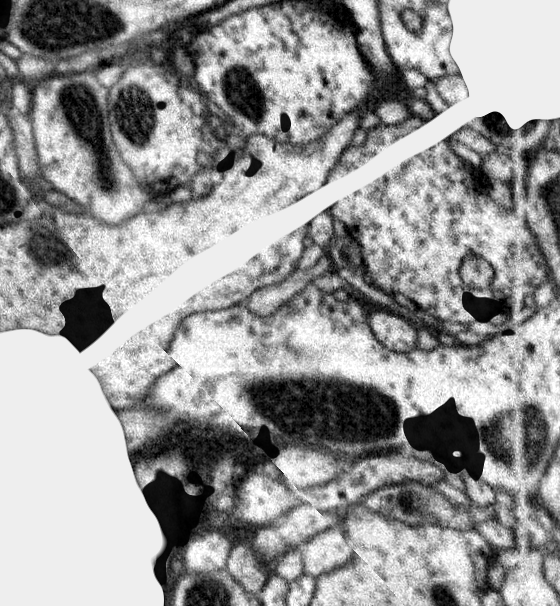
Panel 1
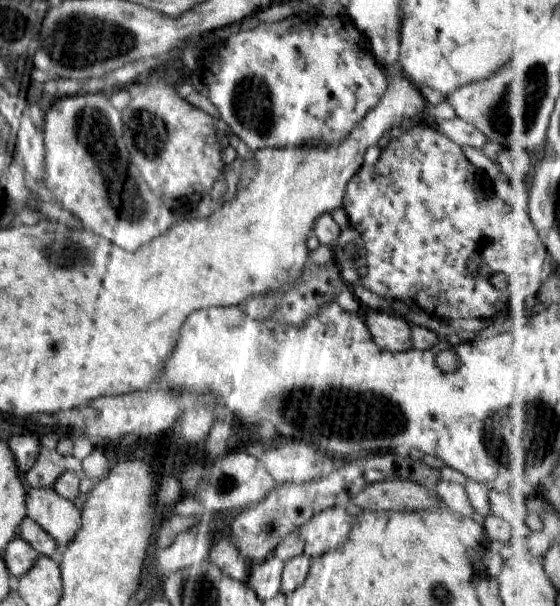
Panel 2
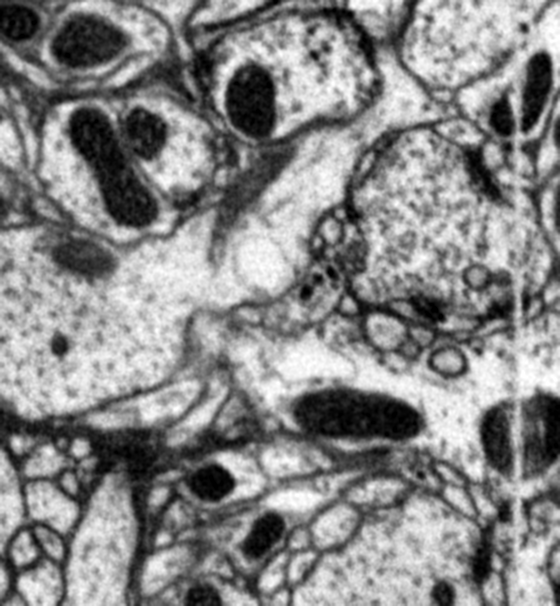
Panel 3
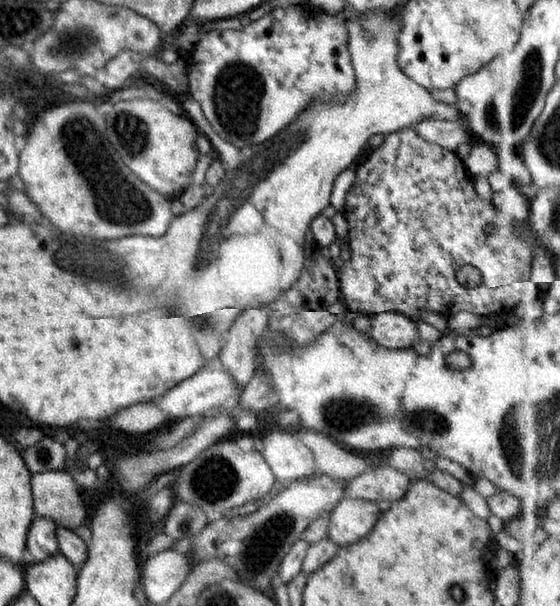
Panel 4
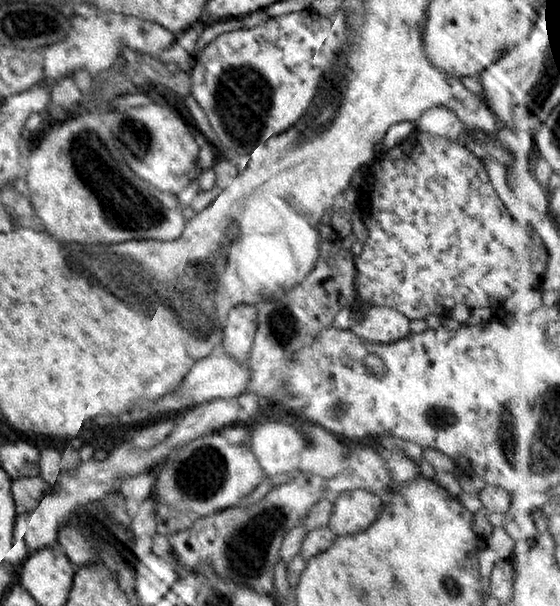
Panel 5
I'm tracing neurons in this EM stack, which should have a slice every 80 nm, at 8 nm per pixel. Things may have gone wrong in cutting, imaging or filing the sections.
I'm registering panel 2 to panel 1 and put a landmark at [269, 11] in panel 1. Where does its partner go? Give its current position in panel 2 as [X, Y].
[282, 28]

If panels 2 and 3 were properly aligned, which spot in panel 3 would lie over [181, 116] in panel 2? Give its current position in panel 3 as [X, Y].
[181, 116]

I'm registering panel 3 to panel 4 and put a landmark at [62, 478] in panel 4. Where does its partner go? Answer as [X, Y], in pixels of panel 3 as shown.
[51, 479]

